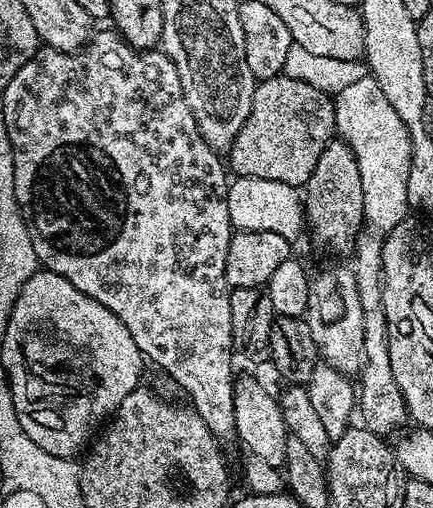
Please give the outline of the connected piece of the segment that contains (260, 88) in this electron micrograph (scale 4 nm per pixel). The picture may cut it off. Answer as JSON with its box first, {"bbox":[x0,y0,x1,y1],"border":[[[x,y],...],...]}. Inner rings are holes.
{"bbox":[227,73,338,188],"border":[[[284,73],[273,79],[262,79],[253,94],[251,113],[227,152],[228,170],[237,177],[263,177],[267,181],[283,181],[300,188],[311,177],[315,165],[319,165],[321,154],[334,142],[338,131],[337,109],[330,92],[321,91],[307,81],[292,79]]]}

